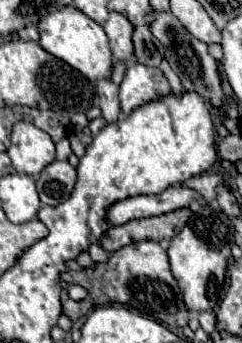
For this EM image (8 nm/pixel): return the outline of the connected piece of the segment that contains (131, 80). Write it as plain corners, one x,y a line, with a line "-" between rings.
142,63
128,65
120,83
120,109
124,115
140,107
140,103
160,99
160,95
172,95
170,83
160,69

